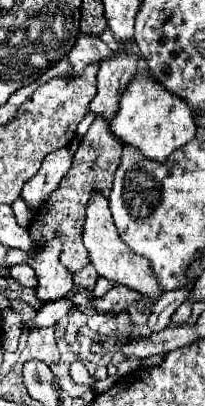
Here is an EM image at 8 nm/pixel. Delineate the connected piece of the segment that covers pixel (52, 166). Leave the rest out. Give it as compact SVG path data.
M72 146L68 148L60 148L52 154L48 154L42 162L42 168L38 170L36 176L32 176L24 188L20 198L26 202L26 206L30 210L38 208L40 204L44 204L48 200L48 196L54 192L54 188L58 188L60 180L66 176L66 172L70 170L72 164Z

